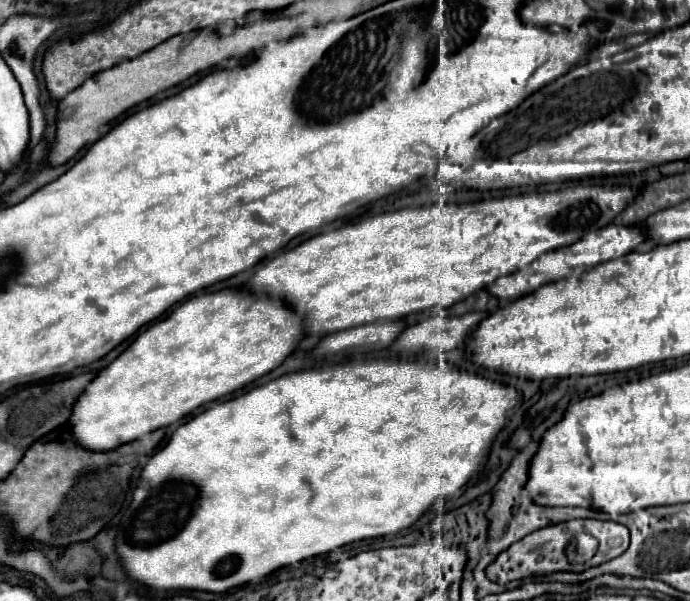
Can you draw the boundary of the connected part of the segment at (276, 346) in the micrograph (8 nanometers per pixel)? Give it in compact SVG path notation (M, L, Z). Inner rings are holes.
M236 289L192 297L176 307L164 321L144 329L126 351L90 381L82 399L74 403L74 415L68 419L74 441L90 447L90 451L112 451L150 431L168 427L192 409L234 393L254 381L254 377L272 371L294 351L300 339L302 321L278 299L266 295L250 297L250 293Z

